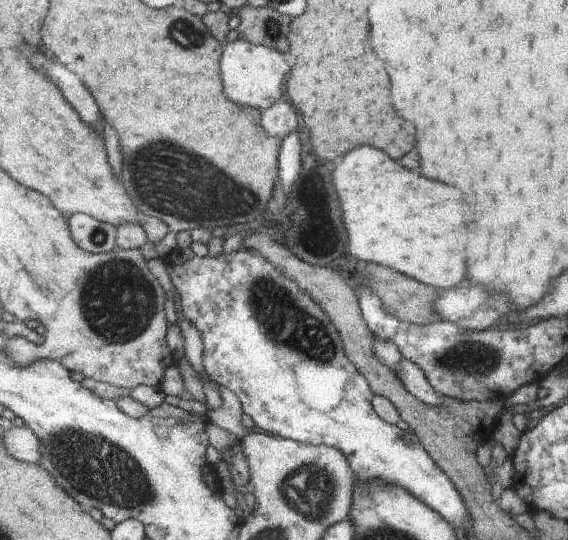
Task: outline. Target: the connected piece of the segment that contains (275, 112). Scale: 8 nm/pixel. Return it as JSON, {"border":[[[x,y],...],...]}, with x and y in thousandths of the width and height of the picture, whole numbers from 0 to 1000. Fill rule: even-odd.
{"border":[[[498,183],[488,187],[481,198],[461,207],[461,230],[477,254],[491,254],[495,261],[505,250],[519,246],[526,228],[523,228],[523,209],[516,202],[516,191],[505,191]]]}

